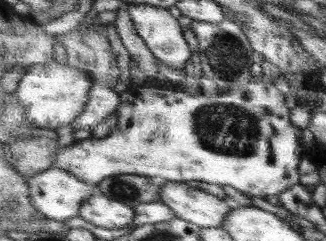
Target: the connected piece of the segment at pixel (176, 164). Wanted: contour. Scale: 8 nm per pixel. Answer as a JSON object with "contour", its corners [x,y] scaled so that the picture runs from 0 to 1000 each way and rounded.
{"contour":[[[779,320],[761,349],[663,398],[589,398],[540,365],[423,357],[380,382],[380,427],[362,456],[365,515],[347,552],[301,577],[252,581],[178,622],[166,693],[190,697],[276,768],[304,772],[325,739],[380,722],[500,734],[509,751],[644,755],[712,772],[748,801],[816,822],[865,805],[920,759],[920,680],[939,647],[926,531],[896,515],[896,465],[877,398],[850,361],[844,328]]]}

